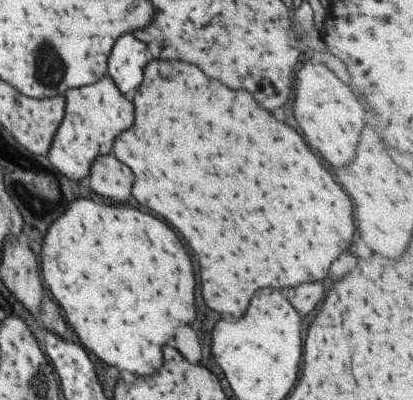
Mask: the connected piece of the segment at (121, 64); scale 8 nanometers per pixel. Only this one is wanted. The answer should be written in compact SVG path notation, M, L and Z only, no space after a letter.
M123 33L111 49L111 55L107 59L107 71L115 79L121 93L129 93L141 83L141 71L147 61L147 45L137 41L133 35Z

